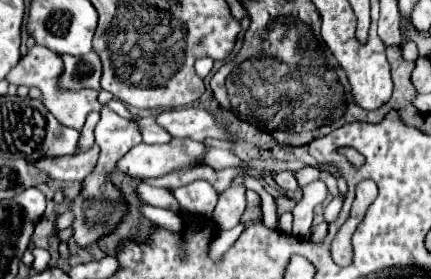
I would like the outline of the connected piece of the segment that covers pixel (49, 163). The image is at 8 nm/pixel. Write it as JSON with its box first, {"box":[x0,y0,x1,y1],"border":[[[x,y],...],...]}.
{"box":[34,146,100,182],"border":[[[92,146],[90,150],[78,156],[64,156],[64,158],[42,158],[34,162],[38,168],[46,170],[52,178],[60,182],[80,182],[84,180],[96,166],[100,154],[100,146]]]}

